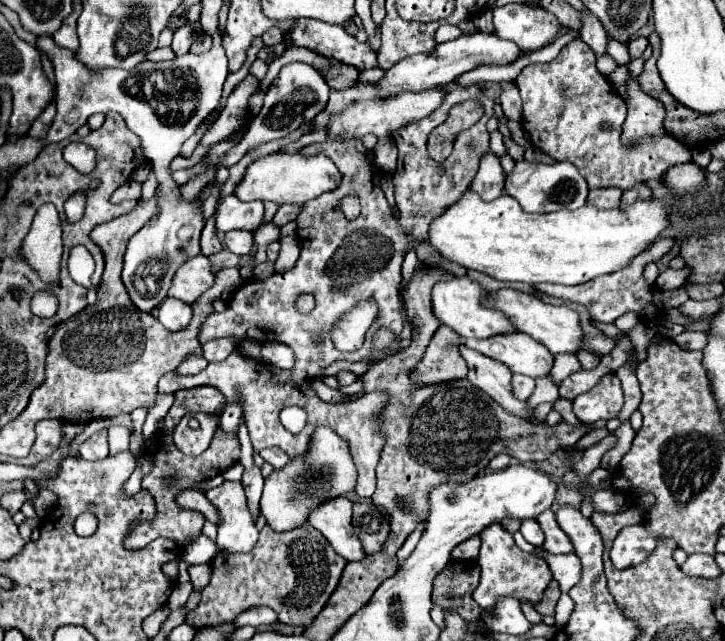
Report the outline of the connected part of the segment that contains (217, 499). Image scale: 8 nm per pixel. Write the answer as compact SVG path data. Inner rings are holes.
M224 481L220 487L210 489L206 493L208 501L216 507L218 511L218 523L216 544L220 551L228 551L230 553L247 553L256 545L258 541L258 529L254 525L254 519L248 511L246 505L246 495L244 495L244 487L242 483L234 483L234 481Z

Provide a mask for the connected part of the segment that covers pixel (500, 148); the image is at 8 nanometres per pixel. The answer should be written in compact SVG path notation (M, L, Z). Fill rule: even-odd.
M498 130L490 133L490 150L498 157L501 157L501 155L504 154L504 151L506 151L503 136Z

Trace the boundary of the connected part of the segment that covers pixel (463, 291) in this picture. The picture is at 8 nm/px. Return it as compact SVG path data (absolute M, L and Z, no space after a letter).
M456 277L452 281L438 281L432 287L432 313L442 325L448 325L462 339L468 339L468 337L484 339L484 337L492 337L498 333L512 333L514 327L500 311L482 307L480 301L484 295L486 291L468 277Z

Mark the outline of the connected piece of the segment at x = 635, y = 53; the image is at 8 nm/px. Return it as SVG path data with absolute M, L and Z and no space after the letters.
M636 37L634 41L630 41L630 43L628 43L630 59L638 59L638 57L642 57L646 45L648 45L648 39L646 39L646 37Z

